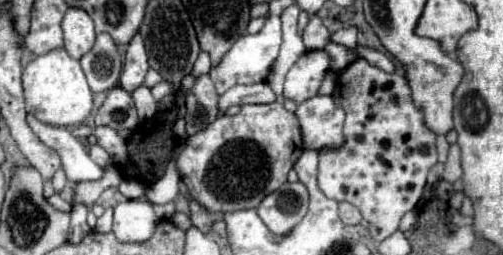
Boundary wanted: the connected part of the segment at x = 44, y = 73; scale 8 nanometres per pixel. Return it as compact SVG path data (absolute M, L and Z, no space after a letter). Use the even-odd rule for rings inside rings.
M57 49L35 57L23 69L23 89L29 115L49 125L79 125L93 109L93 93L87 85L77 59L71 59L65 49Z

